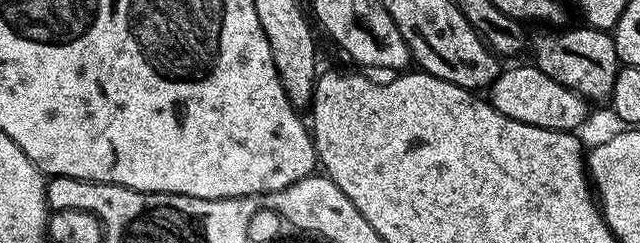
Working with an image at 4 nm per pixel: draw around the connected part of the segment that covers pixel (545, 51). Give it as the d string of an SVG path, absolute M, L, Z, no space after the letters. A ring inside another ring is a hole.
M583 27L584 29L561 28L556 33L540 33L531 38L530 53L534 56L535 65L550 79L570 87L589 102L607 102L614 91L614 79L620 74L622 62L616 50L616 38L611 32L603 29Z

